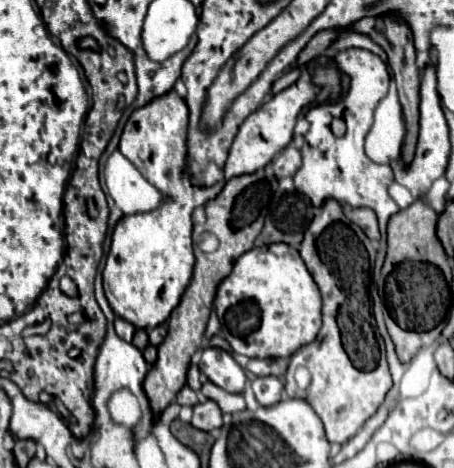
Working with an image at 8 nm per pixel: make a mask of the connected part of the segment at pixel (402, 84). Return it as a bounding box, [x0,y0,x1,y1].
[353,16,421,166]

